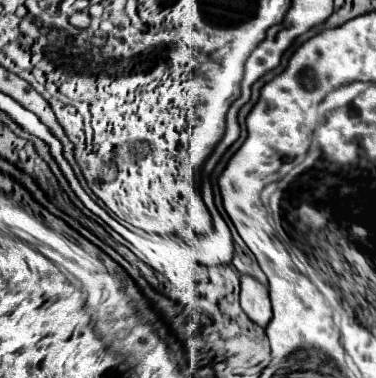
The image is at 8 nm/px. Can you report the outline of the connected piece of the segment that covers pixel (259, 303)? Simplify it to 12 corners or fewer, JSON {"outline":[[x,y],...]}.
{"outline":[[240,276],[240,306],[266,328],[272,318],[268,288]]}

